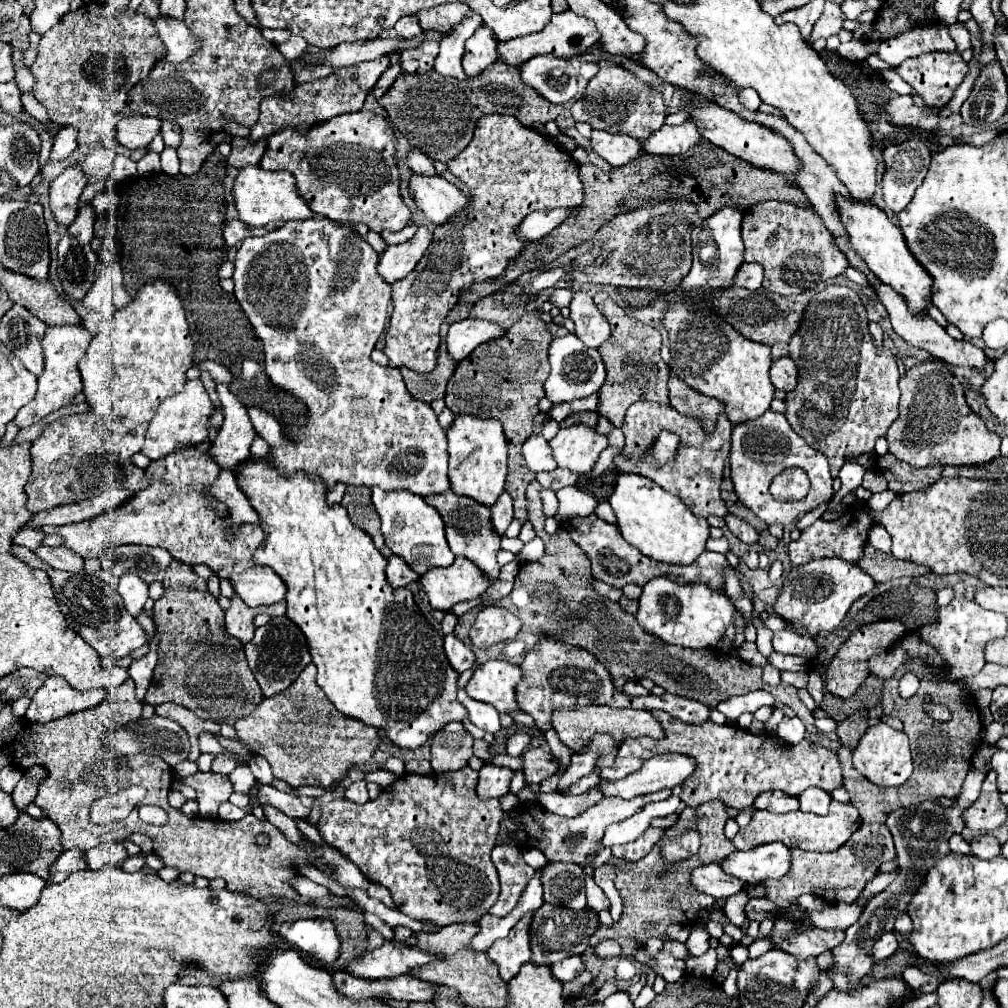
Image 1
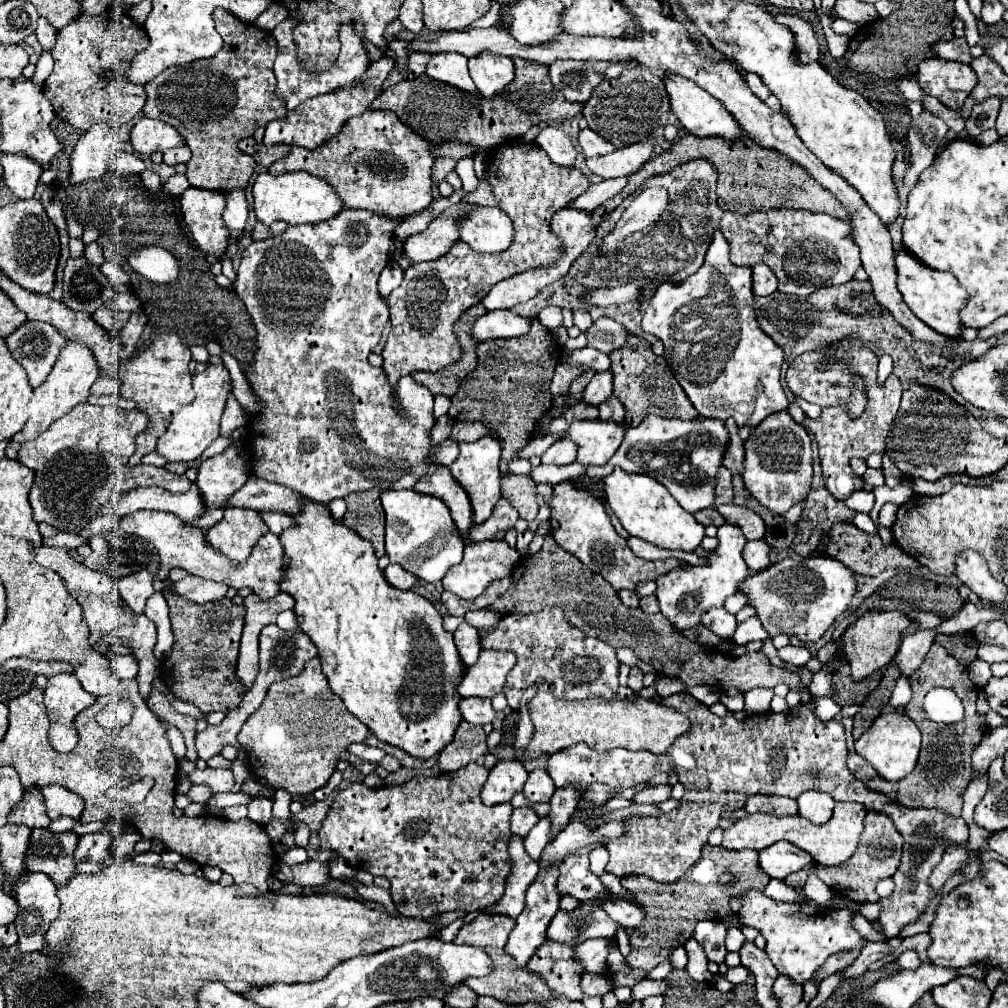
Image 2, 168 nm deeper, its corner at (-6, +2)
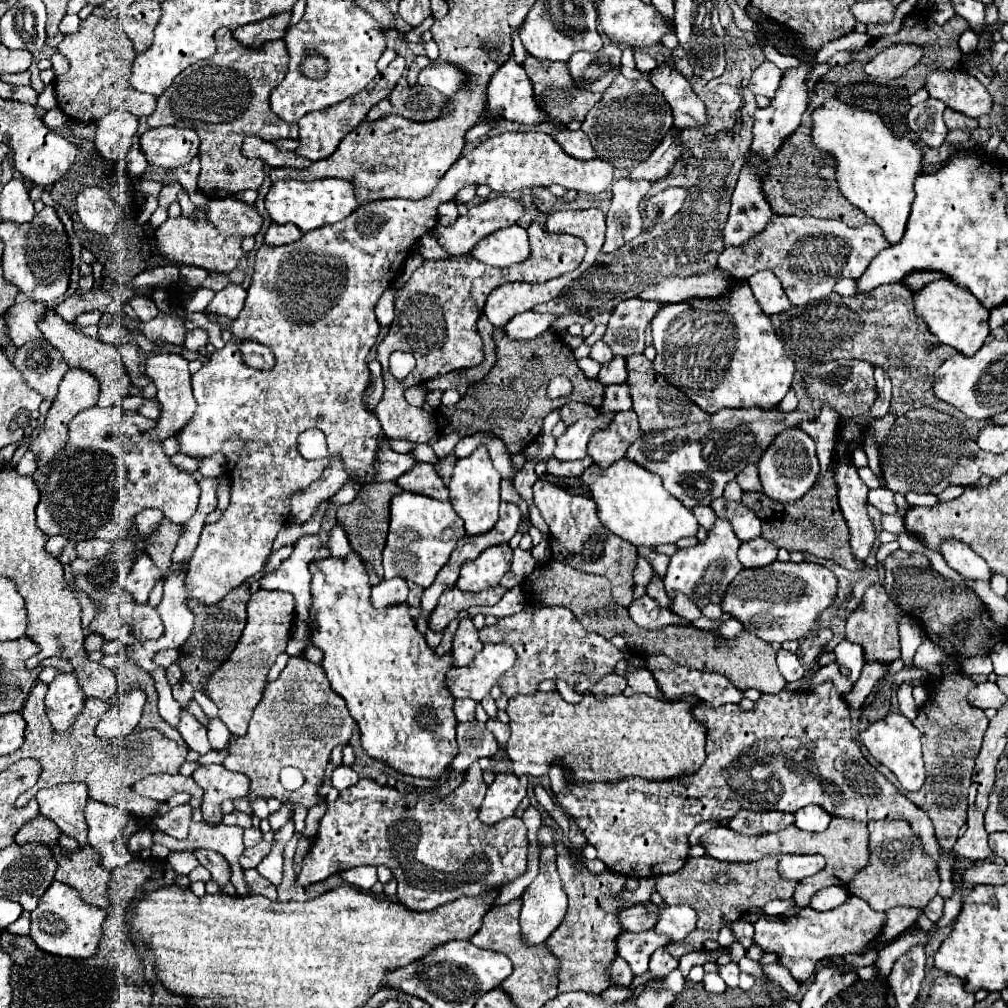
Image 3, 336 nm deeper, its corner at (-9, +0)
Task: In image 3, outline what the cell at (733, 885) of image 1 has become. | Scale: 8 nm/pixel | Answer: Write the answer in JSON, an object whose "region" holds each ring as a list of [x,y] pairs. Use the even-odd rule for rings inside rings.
{"region":[[[849,895],[843,905],[829,911],[813,911],[811,907],[803,907],[797,917],[787,921],[779,917],[761,917],[755,923],[753,941],[765,951],[777,953],[779,963],[787,967],[799,983],[805,983],[815,973],[819,961],[843,957],[847,953],[863,953],[871,949],[883,933],[883,925],[885,913],[871,909],[865,899]]]}

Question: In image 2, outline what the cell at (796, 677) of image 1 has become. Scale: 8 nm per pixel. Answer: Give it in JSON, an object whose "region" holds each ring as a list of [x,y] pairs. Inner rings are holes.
{"region":[[[818,671],[812,675],[810,679],[810,685],[808,685],[808,691],[810,695],[832,695],[832,675],[824,673],[824,671]]]}

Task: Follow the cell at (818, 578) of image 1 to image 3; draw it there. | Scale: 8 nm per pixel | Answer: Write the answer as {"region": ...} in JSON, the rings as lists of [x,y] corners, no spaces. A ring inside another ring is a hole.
{"region":[[[775,561],[757,569],[741,569],[741,573],[731,581],[729,589],[721,597],[723,613],[739,619],[743,627],[755,633],[759,639],[787,641],[807,637],[815,619],[833,605],[837,595],[835,575],[815,563],[781,563]]]}

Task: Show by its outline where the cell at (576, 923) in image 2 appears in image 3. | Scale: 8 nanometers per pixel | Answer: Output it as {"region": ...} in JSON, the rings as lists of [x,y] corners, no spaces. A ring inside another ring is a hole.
{"region":[[[645,903],[645,905],[633,905],[621,911],[621,925],[625,925],[627,931],[645,931],[653,929],[657,923],[657,917],[661,913],[661,907],[655,903]]]}

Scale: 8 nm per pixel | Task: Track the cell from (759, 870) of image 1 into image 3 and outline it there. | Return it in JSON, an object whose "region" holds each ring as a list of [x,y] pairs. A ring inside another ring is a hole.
{"region":[[[785,855],[779,857],[779,869],[783,877],[801,881],[805,877],[811,877],[819,873],[825,867],[825,857],[817,855]]]}

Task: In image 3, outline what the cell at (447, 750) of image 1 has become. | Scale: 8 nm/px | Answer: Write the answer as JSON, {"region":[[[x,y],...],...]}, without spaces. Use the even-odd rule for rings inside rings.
{"region":[[[479,721],[457,723],[457,743],[459,753],[451,763],[451,769],[457,773],[465,773],[477,759],[493,757],[499,751],[499,743],[493,733]]]}

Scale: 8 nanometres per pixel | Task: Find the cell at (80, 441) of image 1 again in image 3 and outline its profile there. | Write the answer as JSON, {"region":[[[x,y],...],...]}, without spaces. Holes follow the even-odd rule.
{"region":[[[91,407],[91,409],[85,409],[85,411],[81,411],[71,423],[69,423],[69,441],[67,441],[67,445],[65,445],[65,449],[61,449],[61,453],[49,463],[49,465],[43,465],[43,467],[39,467],[37,469],[37,473],[33,475],[33,479],[35,479],[35,485],[39,487],[39,493],[41,493],[41,501],[39,501],[39,505],[37,505],[37,527],[47,535],[47,537],[51,537],[51,535],[63,535],[63,537],[67,537],[67,539],[73,539],[73,541],[83,541],[83,539],[105,539],[105,541],[123,541],[123,539],[135,539],[135,545],[139,547],[139,549],[145,549],[145,535],[141,535],[141,533],[135,533],[135,535],[131,535],[131,531],[135,529],[135,515],[137,513],[141,513],[143,509],[159,509],[161,513],[163,513],[163,517],[165,519],[169,519],[171,523],[175,523],[175,525],[185,525],[185,521],[189,521],[191,517],[193,517],[193,513],[195,513],[195,509],[197,509],[197,503],[199,503],[199,485],[197,485],[197,481],[193,479],[193,475],[189,475],[189,473],[185,473],[185,471],[181,471],[181,469],[177,469],[173,463],[169,463],[167,461],[167,457],[163,457],[163,461],[153,461],[153,463],[139,463],[139,455],[165,455],[163,453],[163,443],[161,441],[151,441],[151,439],[147,439],[145,437],[145,433],[147,431],[151,431],[153,427],[155,427],[157,423],[153,421],[153,419],[145,419],[143,415],[139,415],[139,413],[135,413],[135,411],[125,411],[125,409],[121,409],[121,407],[107,407],[107,409],[103,409],[103,407]]]}

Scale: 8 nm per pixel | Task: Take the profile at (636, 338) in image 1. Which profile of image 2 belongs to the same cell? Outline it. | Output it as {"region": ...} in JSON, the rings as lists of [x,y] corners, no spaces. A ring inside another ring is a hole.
{"region":[[[628,335],[626,343],[610,353],[612,359],[612,375],[614,375],[614,395],[620,399],[626,411],[626,425],[634,427],[638,425],[646,415],[658,415],[658,417],[676,417],[676,419],[696,419],[698,411],[690,403],[690,399],[684,395],[682,387],[674,379],[668,363],[664,357],[654,355],[652,345],[638,337]]]}

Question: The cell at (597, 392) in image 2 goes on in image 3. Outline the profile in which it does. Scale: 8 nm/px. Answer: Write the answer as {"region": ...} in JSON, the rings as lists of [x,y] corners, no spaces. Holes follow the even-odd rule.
{"region":[[[615,355],[609,363],[601,367],[599,373],[599,383],[601,385],[615,385],[615,383],[625,383],[627,381],[627,367],[625,367],[625,357]]]}

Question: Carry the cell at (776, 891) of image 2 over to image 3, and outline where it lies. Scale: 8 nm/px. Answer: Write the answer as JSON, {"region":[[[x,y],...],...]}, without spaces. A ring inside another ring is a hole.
{"region":[[[829,887],[825,891],[821,891],[817,897],[813,897],[811,907],[817,911],[827,911],[827,909],[835,909],[841,903],[845,903],[847,897],[847,889],[843,887]]]}

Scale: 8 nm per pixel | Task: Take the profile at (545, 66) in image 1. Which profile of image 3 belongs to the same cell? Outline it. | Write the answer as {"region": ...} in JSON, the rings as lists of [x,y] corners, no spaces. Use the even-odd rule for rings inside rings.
{"region":[[[611,43],[597,53],[577,51],[569,59],[569,71],[581,89],[603,93],[619,75],[621,47]]]}

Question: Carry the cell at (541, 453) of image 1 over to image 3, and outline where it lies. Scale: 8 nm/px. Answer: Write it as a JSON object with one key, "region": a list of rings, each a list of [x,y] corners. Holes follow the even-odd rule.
{"region":[[[597,413],[597,417],[585,417],[569,425],[567,431],[557,439],[555,457],[559,461],[573,461],[587,455],[587,443],[595,431],[605,429],[613,421],[615,413]]]}

